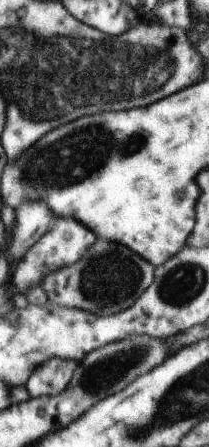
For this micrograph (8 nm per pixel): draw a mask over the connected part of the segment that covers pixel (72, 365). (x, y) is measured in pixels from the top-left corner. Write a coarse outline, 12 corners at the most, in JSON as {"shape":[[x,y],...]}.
{"shape":[[57,357],[35,368],[29,394],[58,395],[70,384],[78,361]]}

